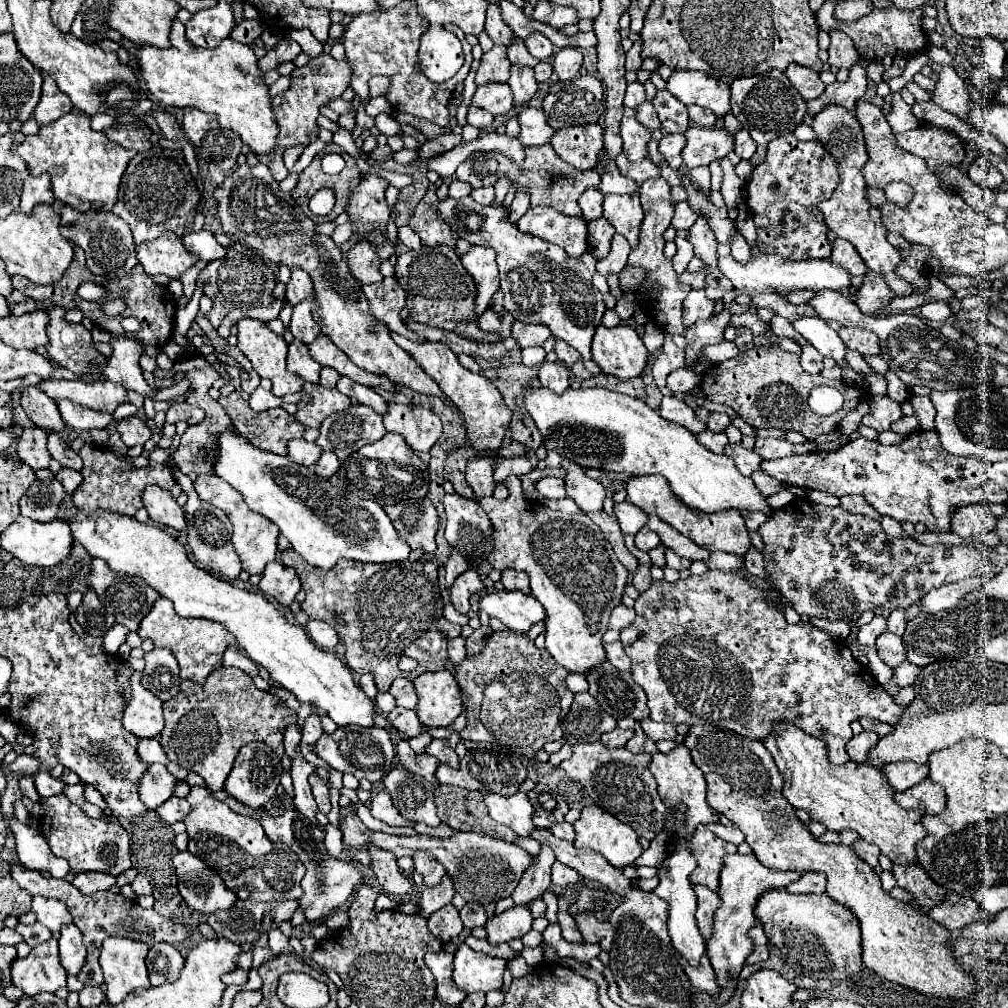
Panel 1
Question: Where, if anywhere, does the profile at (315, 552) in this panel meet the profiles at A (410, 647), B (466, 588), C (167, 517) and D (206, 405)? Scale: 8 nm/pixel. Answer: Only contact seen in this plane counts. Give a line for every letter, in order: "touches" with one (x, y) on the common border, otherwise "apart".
A: touches (342, 559)
B: apart
C: apart
D: touches (218, 449)

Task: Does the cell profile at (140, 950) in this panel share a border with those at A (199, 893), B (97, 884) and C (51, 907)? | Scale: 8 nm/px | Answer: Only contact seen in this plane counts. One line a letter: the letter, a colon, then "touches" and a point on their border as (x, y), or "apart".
A: apart
B: apart
C: apart

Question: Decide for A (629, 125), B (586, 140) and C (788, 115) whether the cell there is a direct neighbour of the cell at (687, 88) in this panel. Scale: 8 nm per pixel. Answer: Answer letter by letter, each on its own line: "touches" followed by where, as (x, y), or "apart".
A: apart
B: apart
C: touches (730, 99)

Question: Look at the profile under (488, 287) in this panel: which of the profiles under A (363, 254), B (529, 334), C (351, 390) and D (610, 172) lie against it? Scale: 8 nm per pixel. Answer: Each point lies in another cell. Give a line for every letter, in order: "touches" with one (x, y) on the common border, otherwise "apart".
A: apart
B: apart
C: apart
D: apart

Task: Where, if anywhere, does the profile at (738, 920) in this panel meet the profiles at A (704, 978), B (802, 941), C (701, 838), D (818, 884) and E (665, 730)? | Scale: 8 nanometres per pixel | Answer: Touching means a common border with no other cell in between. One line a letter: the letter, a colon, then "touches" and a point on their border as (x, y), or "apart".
A: touches (714, 970)
B: touches (759, 899)
C: touches (721, 869)
D: touches (794, 880)
E: apart

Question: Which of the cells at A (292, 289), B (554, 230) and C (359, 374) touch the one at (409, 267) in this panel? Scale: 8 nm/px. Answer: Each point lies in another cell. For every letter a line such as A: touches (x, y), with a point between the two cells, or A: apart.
A: apart
B: apart
C: apart

